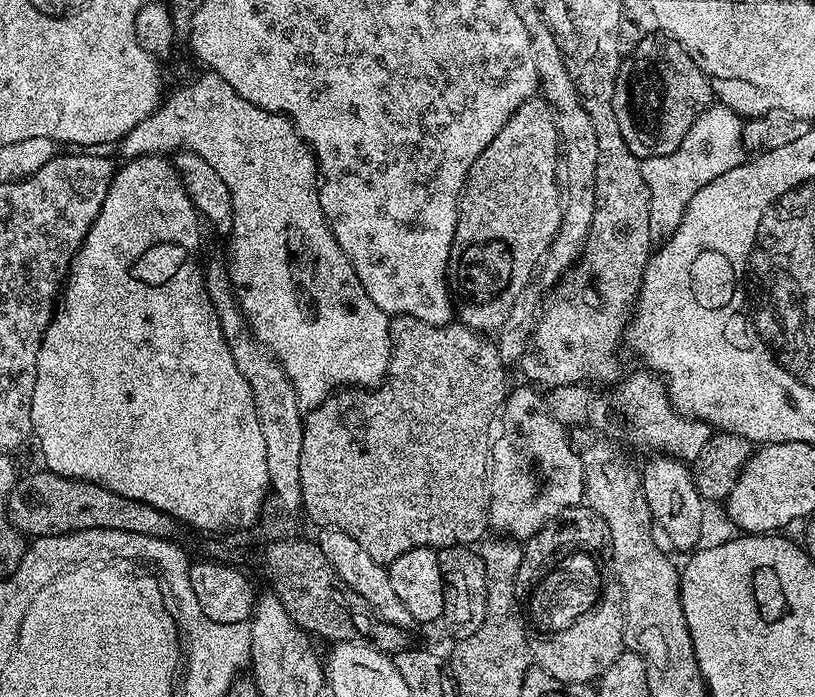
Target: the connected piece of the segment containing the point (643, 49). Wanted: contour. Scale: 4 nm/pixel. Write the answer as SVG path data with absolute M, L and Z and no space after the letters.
M645 34L642 42L638 42L635 52L623 57L614 90L614 114L618 118L618 130L622 130L626 146L630 146L630 150L640 161L649 160L652 156L674 154L674 150L682 146L686 130L690 130L690 126L694 126L696 119L714 102L712 81L696 65L694 58L690 58L690 54L686 54L686 50L682 50L679 42L671 36L655 35Z

